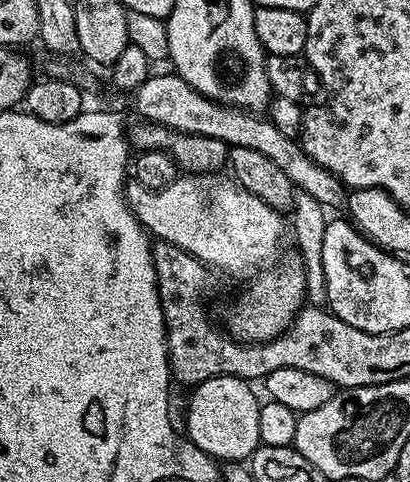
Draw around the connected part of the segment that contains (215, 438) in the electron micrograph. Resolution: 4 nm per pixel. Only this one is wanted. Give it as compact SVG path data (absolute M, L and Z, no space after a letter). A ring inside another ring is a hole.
M217 376L200 382L190 391L186 437L197 448L201 448L201 452L220 463L242 463L250 459L261 445L257 432L257 412L261 402L260 399L255 399L251 386L250 381L242 378Z

